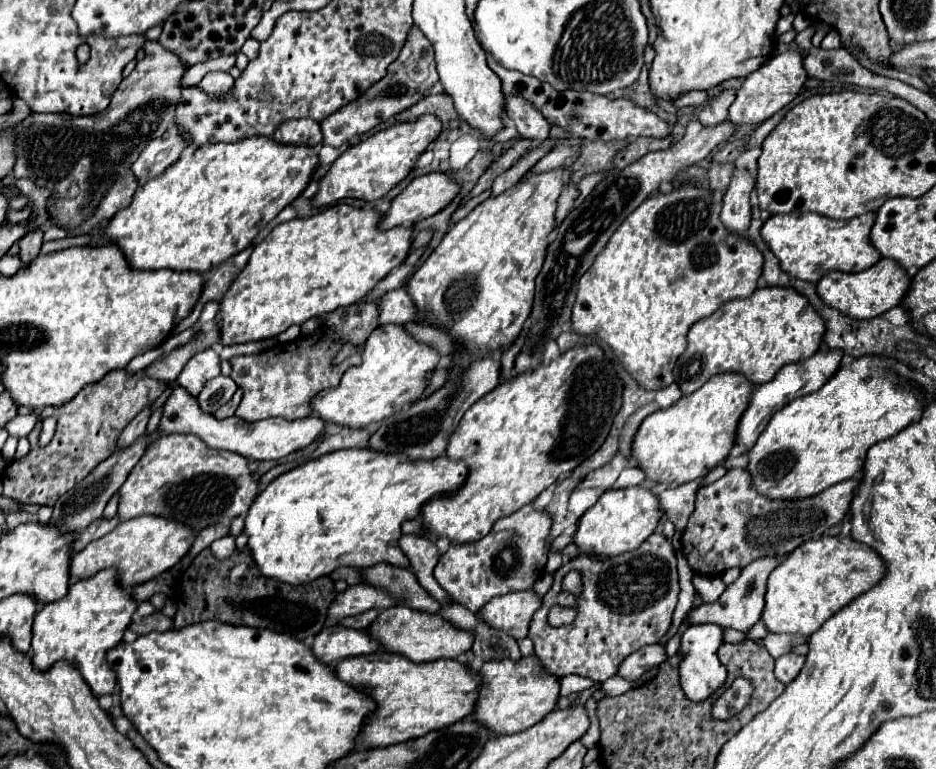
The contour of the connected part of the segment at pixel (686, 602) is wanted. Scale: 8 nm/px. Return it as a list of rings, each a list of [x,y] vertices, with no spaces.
[[[678,554],[678,574],[680,574],[680,594],[678,594],[678,606],[676,606],[674,618],[672,618],[674,632],[678,632],[682,618],[686,616],[686,612],[692,608],[692,602],[694,602],[694,586],[692,586],[694,572],[690,570],[684,554]]]

